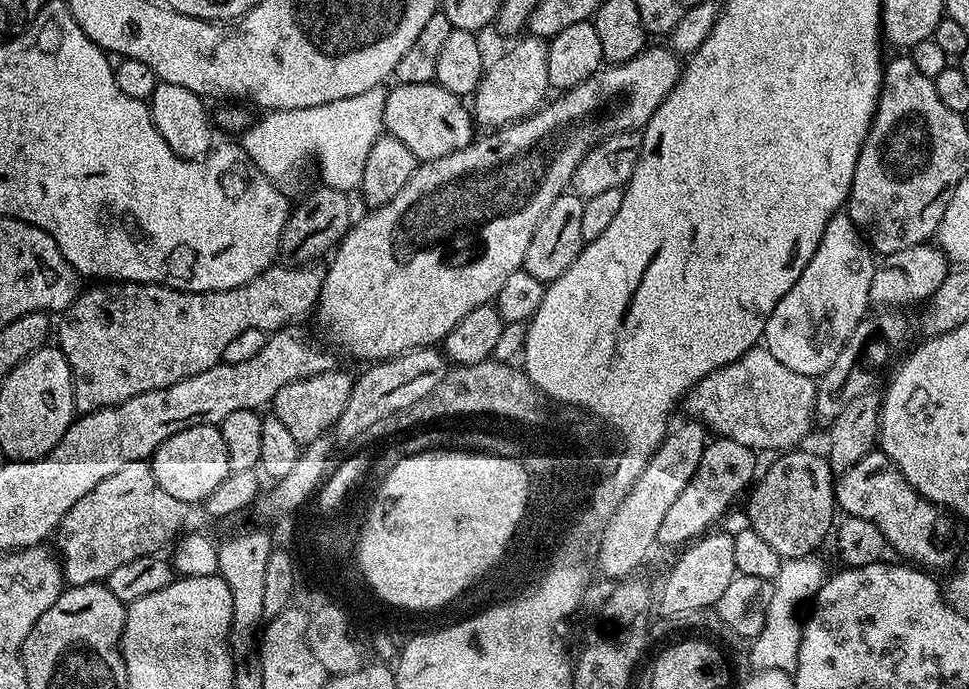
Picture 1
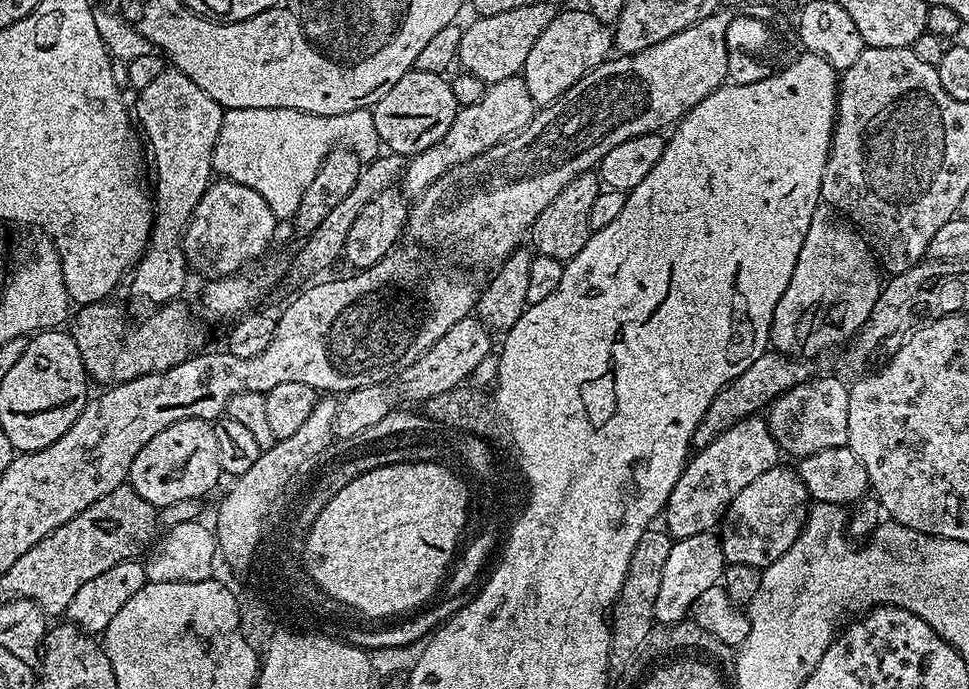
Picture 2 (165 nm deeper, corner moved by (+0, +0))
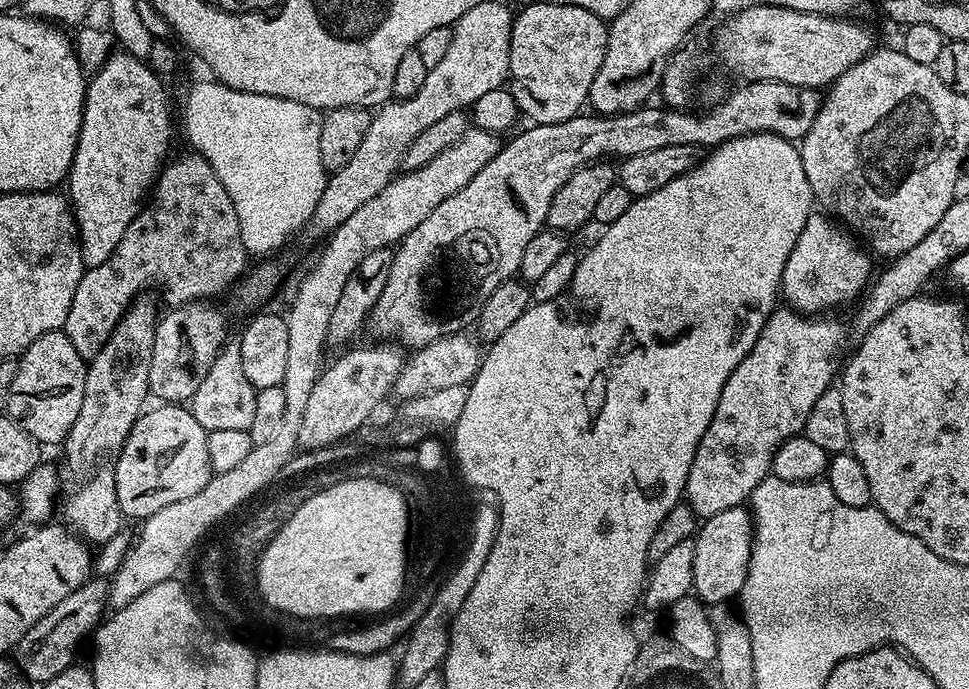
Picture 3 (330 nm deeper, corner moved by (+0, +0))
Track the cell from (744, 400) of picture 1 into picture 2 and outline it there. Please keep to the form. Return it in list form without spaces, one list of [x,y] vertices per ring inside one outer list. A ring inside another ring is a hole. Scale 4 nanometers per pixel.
[[[816,374],[811,380],[786,390],[776,400],[773,400],[766,409],[766,419],[768,429],[772,431],[772,437],[776,439],[781,453],[788,455],[789,452],[793,458],[799,458],[818,454],[818,450],[834,450],[845,447],[848,443],[848,411],[850,410],[848,390],[849,385],[843,384],[838,377]]]

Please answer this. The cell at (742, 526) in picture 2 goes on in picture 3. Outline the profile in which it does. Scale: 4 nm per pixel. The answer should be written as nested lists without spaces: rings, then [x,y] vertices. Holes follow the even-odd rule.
[[[741,506],[722,510],[707,517],[697,527],[692,540],[694,546],[694,578],[692,587],[695,595],[705,605],[726,604],[735,601],[746,582],[746,574],[752,557],[752,514],[747,507]]]

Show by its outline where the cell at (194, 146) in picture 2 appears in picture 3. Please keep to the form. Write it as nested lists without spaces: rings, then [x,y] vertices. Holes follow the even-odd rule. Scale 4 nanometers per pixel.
[[[148,294],[133,300],[124,311],[124,317],[102,350],[98,350],[94,359],[87,361],[82,410],[78,410],[78,419],[74,426],[70,426],[70,434],[62,445],[63,471],[88,472],[73,486],[72,493],[63,497],[63,519],[69,529],[75,530],[85,541],[96,546],[114,538],[114,534],[118,534],[122,527],[122,513],[116,493],[116,458],[134,422],[145,411],[149,403],[147,400],[150,400],[150,354],[154,354],[157,319],[156,304]]]

